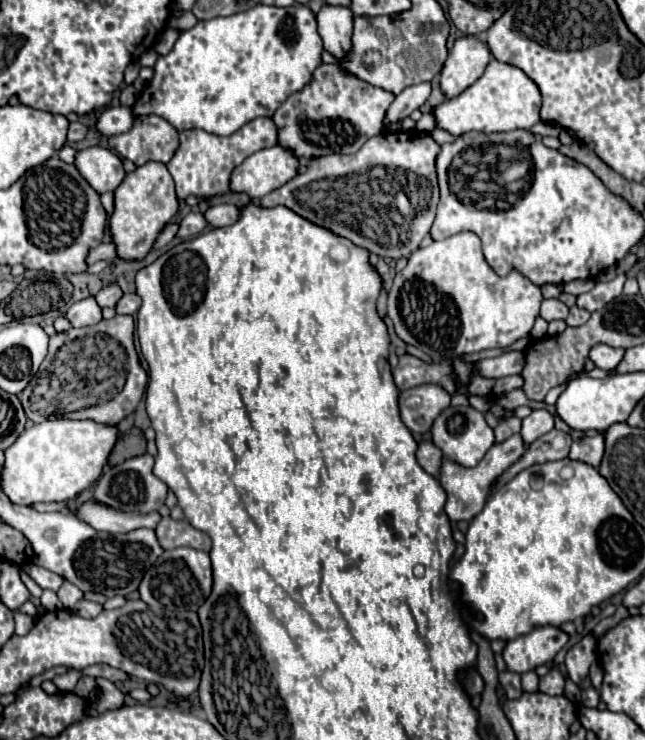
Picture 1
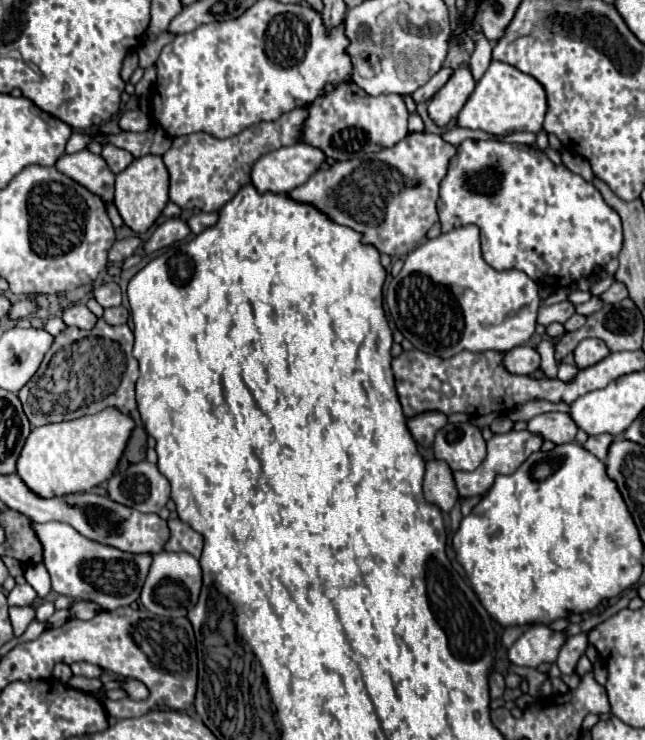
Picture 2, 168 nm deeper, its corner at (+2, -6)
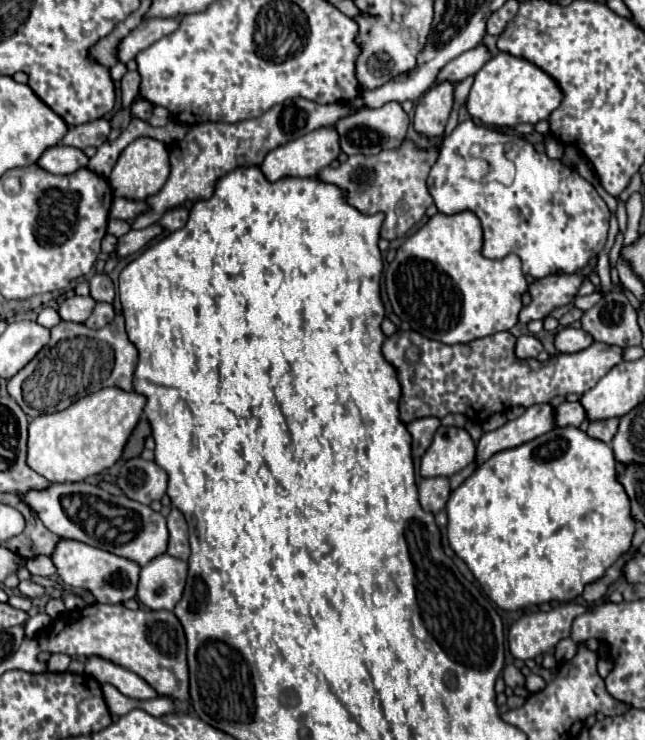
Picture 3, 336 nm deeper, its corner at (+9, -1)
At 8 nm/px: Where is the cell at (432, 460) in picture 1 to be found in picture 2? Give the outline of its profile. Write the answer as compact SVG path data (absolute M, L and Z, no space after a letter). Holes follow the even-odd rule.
M432 460L426 464L426 476L424 476L424 496L430 504L438 506L442 512L450 512L452 506L458 500L456 484L452 470L446 462Z

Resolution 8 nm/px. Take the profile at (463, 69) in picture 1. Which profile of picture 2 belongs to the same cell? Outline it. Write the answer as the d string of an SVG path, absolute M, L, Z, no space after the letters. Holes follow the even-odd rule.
M470 68L454 70L450 80L436 92L436 96L428 104L430 120L436 126L444 128L452 118L458 116L472 90L474 90L474 78L470 74Z

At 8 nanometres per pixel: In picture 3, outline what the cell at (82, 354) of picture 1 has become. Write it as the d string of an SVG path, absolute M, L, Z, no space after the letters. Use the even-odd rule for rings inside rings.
M117 315L113 319L113 323L101 327L101 329L89 329L85 325L79 325L79 323L61 321L59 325L55 325L51 329L49 343L13 379L9 379L7 391L17 401L17 405L23 409L23 413L33 419L33 417L39 417L43 413L63 411L63 409L71 407L75 401L79 401L81 397L95 393L99 389L105 389L105 387L117 387L123 391L133 391L131 379L133 379L135 365L137 365L137 349L127 339L125 323L123 323L121 315Z

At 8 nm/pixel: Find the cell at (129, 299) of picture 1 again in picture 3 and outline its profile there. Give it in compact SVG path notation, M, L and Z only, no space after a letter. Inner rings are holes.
M97 303L91 317L85 321L85 325L91 329L99 329L99 327L105 327L107 323L111 323L113 317L115 317L115 311L113 311L111 303Z

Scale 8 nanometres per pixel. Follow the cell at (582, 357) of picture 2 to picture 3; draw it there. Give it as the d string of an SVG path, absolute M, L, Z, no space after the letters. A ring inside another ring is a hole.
M567 327L559 331L555 337L555 347L559 353L577 353L587 349L591 343L593 343L593 337L587 331L575 329L575 327Z

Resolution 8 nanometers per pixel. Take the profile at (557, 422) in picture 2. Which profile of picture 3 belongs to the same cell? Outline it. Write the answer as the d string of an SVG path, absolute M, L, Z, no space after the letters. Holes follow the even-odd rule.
M565 401L565 403L557 405L553 409L553 413L555 413L555 427L569 427L569 425L579 427L581 421L585 419L585 409L581 407L579 401L575 401L575 403Z

